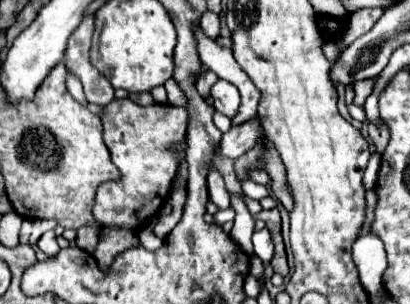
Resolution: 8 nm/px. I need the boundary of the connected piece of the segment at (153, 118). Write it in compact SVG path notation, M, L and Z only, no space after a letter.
M125 98L107 104L99 118L103 122L103 142L111 152L113 164L121 170L121 180L99 184L93 218L107 228L139 232L167 202L177 174L177 160L169 152L169 144L185 138L189 114L185 108L171 104L153 104L143 108Z

